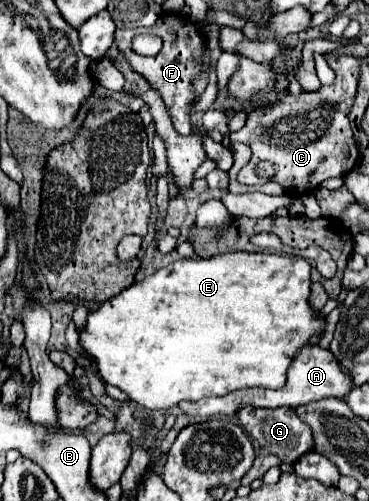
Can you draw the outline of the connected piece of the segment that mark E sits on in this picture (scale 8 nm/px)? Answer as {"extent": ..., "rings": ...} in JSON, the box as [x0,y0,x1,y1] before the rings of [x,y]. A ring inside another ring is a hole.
{"extent":[78,251,326,409],"rings":[[[244,251],[220,253],[220,255],[212,255],[210,259],[176,259],[168,267],[158,269],[154,275],[136,281],[132,287],[104,301],[98,309],[92,309],[88,313],[86,325],[78,333],[78,343],[82,347],[82,353],[96,365],[96,371],[100,373],[106,385],[118,387],[132,401],[136,401],[146,409],[170,409],[180,401],[198,401],[202,397],[214,397],[214,395],[222,397],[236,389],[248,389],[248,387],[276,389],[284,385],[286,371],[292,363],[292,355],[296,353],[296,349],[308,345],[308,339],[326,325],[326,319],[318,317],[316,311],[312,311],[312,307],[308,305],[308,297],[310,297],[310,265],[304,259],[290,259],[274,253],[244,253]]]}

